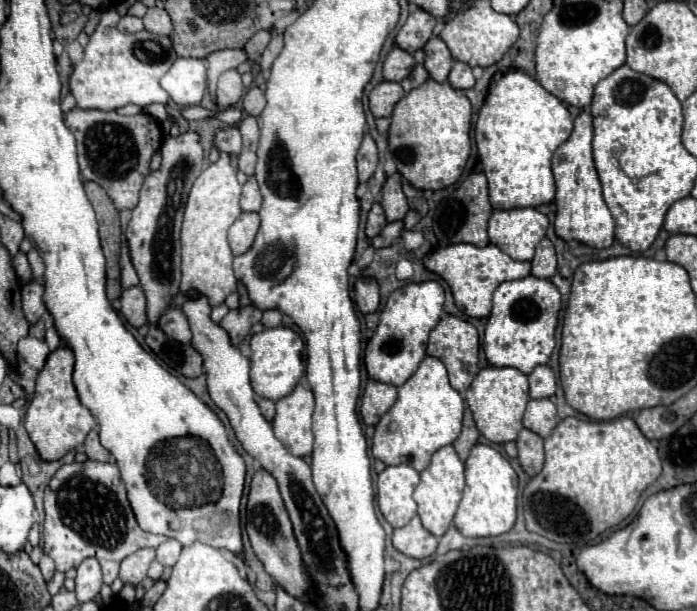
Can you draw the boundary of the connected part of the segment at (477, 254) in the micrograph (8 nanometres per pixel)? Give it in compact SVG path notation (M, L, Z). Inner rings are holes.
M454 244L454 246L444 246L432 250L424 258L424 266L436 274L440 274L456 300L456 306L466 314L466 316L476 316L476 318L486 318L492 310L492 292L504 282L504 280L518 280L530 276L530 262L520 262L510 258L506 252L502 252L498 246L488 244L484 248L470 246L470 244Z

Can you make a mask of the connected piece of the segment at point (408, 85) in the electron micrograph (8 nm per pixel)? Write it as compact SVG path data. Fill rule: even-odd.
M416 64L414 70L412 70L412 74L410 74L408 78L402 80L402 88L404 88L404 92L410 92L412 88L424 84L426 80L428 80L428 72L426 72L426 68L424 68L422 64Z

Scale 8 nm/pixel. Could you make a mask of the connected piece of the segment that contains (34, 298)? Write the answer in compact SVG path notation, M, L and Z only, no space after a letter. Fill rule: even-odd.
M30 282L22 288L22 310L24 310L28 324L36 324L46 312L42 294L44 294L44 286L38 282Z

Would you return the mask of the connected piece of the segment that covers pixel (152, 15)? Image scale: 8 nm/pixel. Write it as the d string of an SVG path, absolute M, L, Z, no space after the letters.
M148 8L146 16L142 18L144 20L144 28L152 34L158 34L158 36L168 36L172 32L172 22L170 22L170 16L166 10L162 8Z

